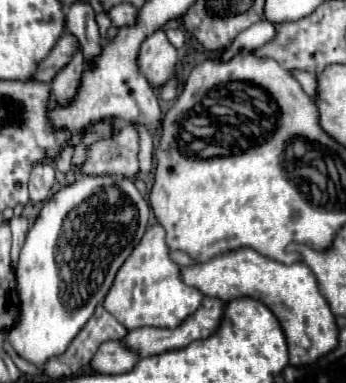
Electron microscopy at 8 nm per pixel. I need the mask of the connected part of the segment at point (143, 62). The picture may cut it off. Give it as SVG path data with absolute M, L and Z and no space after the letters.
M161 29L153 31L137 53L139 71L147 77L151 87L161 87L169 81L177 63L177 49L169 43Z

